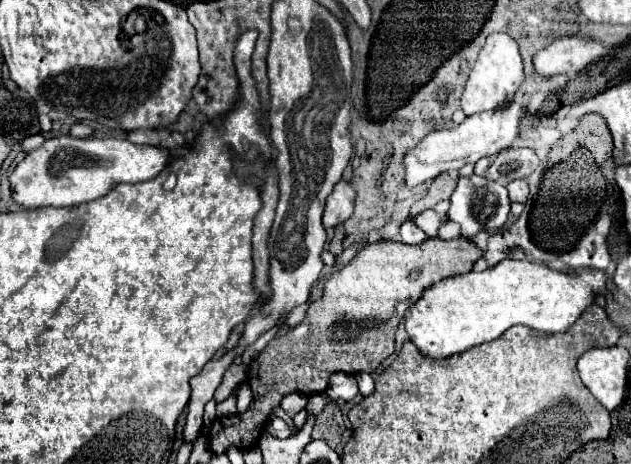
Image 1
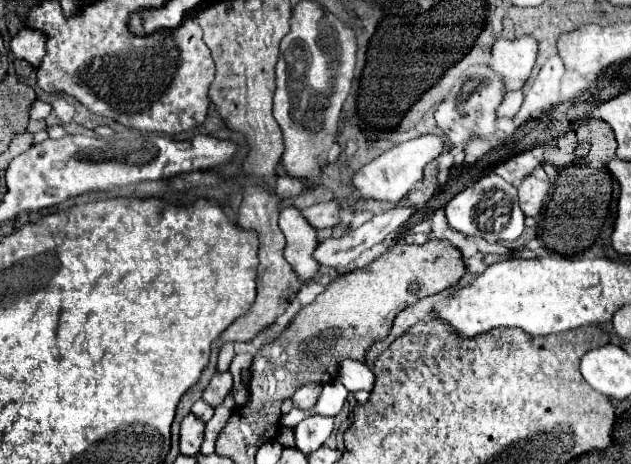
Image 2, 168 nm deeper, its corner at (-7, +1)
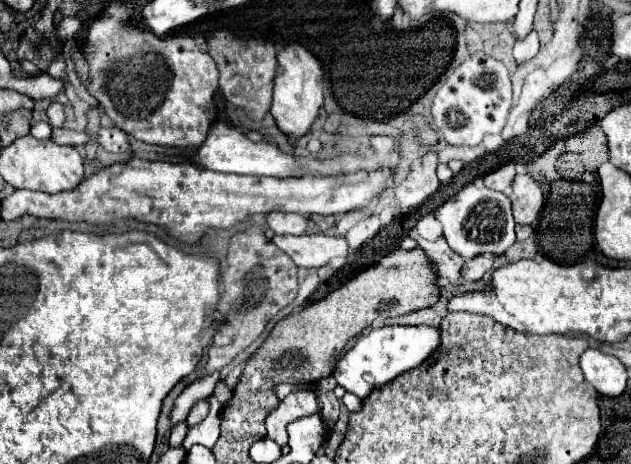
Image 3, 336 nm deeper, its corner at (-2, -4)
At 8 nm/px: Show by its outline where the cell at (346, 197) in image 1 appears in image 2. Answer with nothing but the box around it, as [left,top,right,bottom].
[300,199,340,229]

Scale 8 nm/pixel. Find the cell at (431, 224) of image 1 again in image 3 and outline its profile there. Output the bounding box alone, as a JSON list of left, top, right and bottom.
[273,234,347,268]

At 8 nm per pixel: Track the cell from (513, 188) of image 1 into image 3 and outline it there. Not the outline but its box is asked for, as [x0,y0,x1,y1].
[509,174,543,224]

